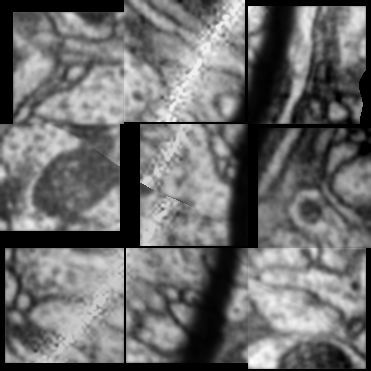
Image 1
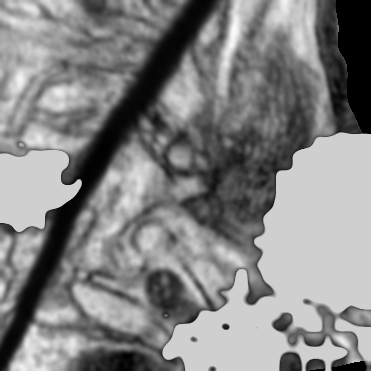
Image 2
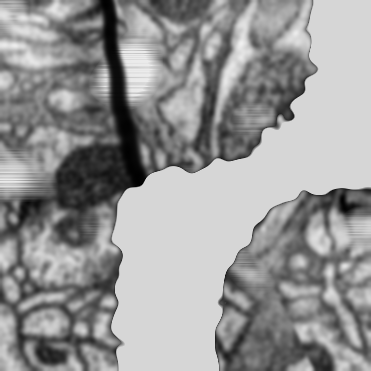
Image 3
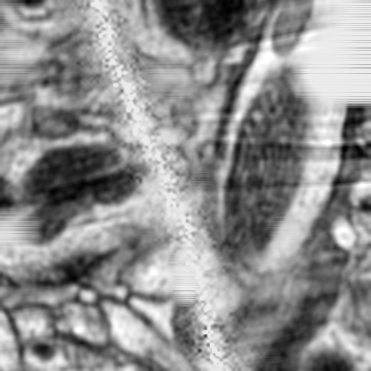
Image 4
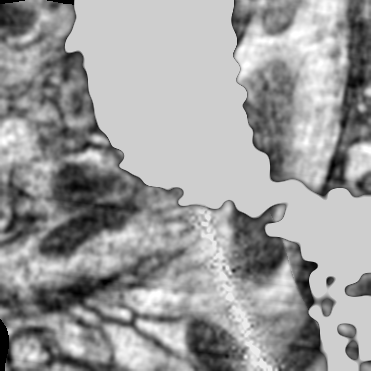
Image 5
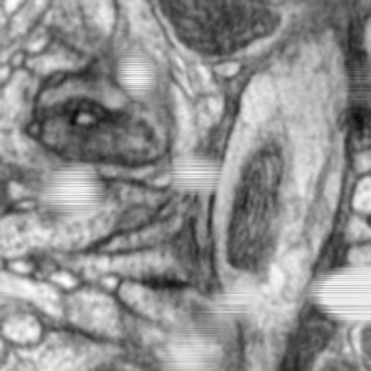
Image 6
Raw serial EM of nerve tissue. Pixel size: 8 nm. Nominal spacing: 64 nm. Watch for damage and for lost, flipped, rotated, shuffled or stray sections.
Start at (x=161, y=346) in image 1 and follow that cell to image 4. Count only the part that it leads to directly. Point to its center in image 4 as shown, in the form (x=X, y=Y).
(x=85, y=324)

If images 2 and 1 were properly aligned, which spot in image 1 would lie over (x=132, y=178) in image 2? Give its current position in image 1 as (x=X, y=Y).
(x=196, y=194)

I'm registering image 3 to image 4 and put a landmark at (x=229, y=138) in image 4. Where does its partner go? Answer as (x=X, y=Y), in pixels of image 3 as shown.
(x=211, y=138)

